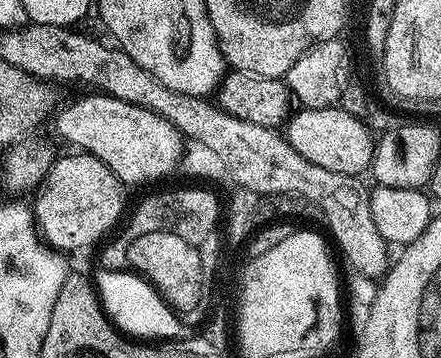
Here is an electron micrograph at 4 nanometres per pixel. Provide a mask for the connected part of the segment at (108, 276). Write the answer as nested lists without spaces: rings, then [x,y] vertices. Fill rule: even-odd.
[[[102,270],[94,273],[94,285],[101,304],[114,326],[128,337],[147,342],[184,339],[188,332],[182,318],[145,278],[128,270]]]

